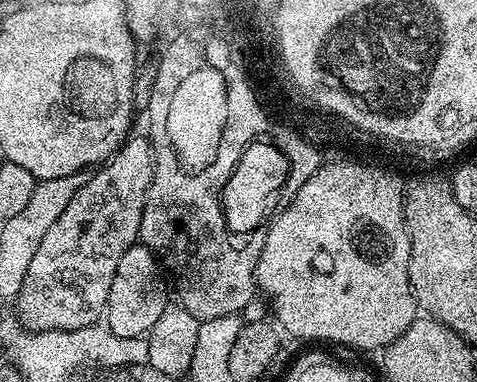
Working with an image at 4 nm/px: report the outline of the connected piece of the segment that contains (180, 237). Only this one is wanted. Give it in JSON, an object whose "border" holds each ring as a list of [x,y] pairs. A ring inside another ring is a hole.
{"border":[[[165,128],[163,135],[163,151],[153,149],[155,168],[141,220],[140,244],[159,258],[171,277],[173,272],[177,289],[181,292],[180,304],[200,322],[240,314],[241,309],[254,303],[253,293],[258,292],[257,264],[265,237],[259,233],[221,233],[219,237],[207,235],[207,229],[199,229],[191,187],[191,165],[185,163],[172,133]]]}

